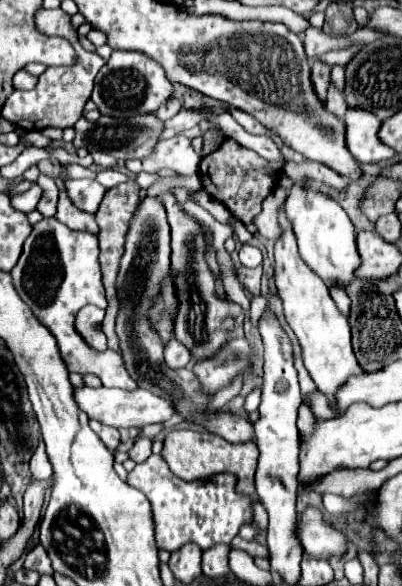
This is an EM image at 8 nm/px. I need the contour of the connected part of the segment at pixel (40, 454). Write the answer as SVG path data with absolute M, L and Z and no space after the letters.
M42 438L39 440L36 453L30 459L30 471L32 471L34 479L48 479L52 475L52 465L48 463L48 455L46 455L45 444Z

